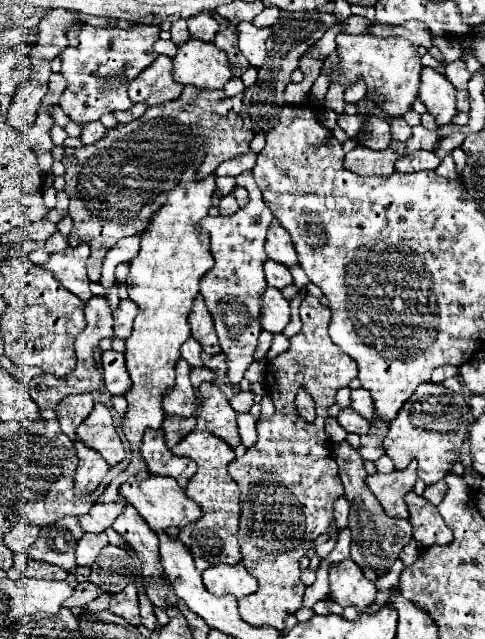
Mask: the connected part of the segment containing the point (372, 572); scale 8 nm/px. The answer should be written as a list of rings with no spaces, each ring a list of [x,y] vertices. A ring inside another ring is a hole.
[[[345,441],[337,443],[335,445],[335,461],[339,465],[339,477],[345,487],[345,497],[351,503],[351,511],[349,511],[349,529],[353,535],[351,559],[355,563],[359,563],[363,575],[369,581],[377,581],[379,577],[389,573],[391,565],[399,557],[399,551],[411,541],[411,537],[413,537],[411,523],[405,519],[389,519],[385,515],[381,503],[375,499],[375,495],[371,495],[371,489],[365,485],[367,471],[363,467],[363,459],[357,453],[357,449],[349,447]]]

